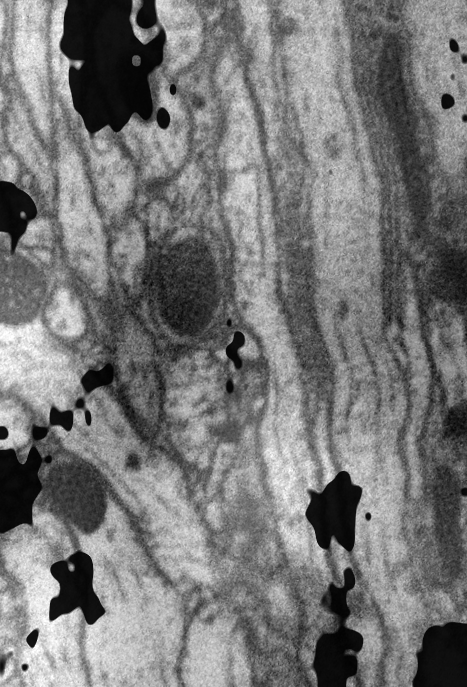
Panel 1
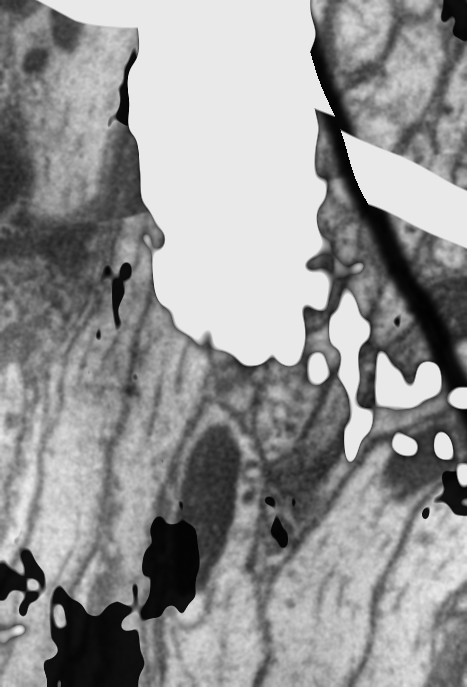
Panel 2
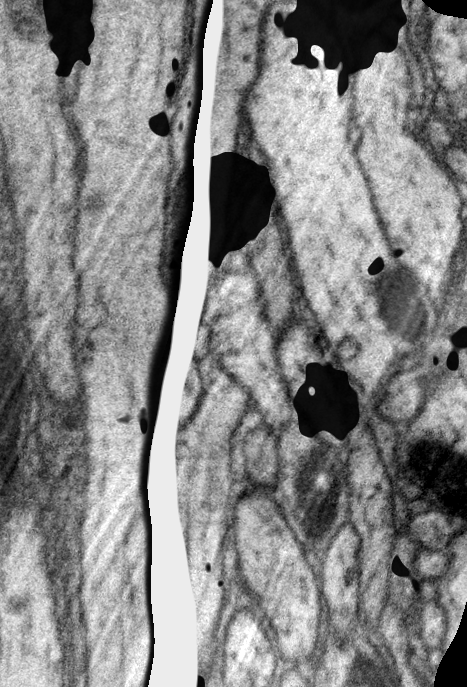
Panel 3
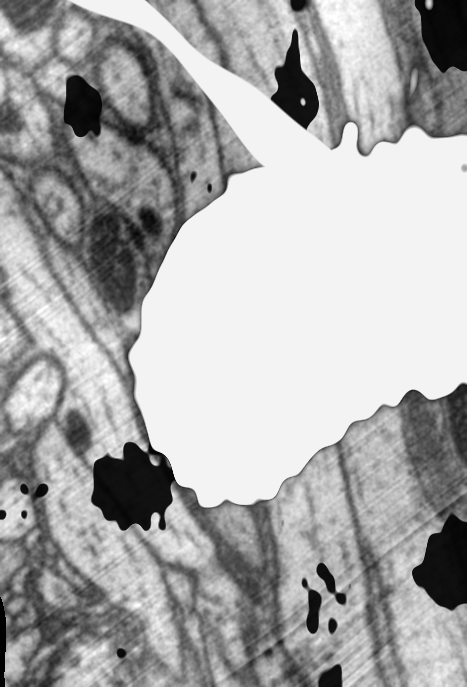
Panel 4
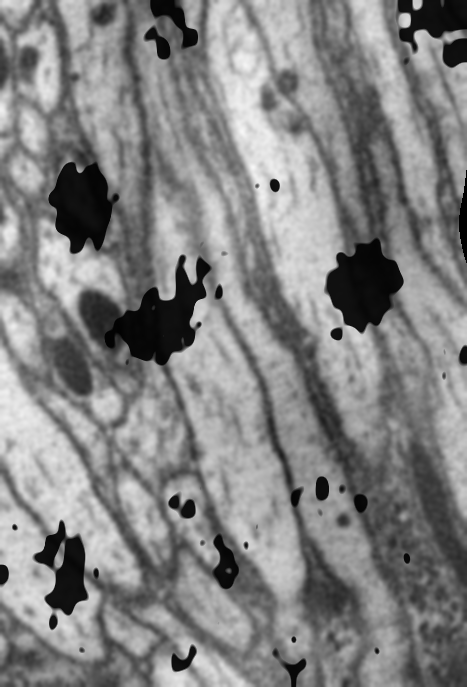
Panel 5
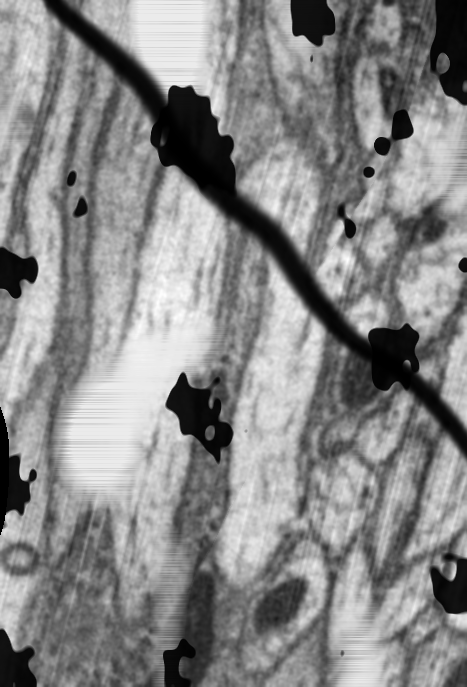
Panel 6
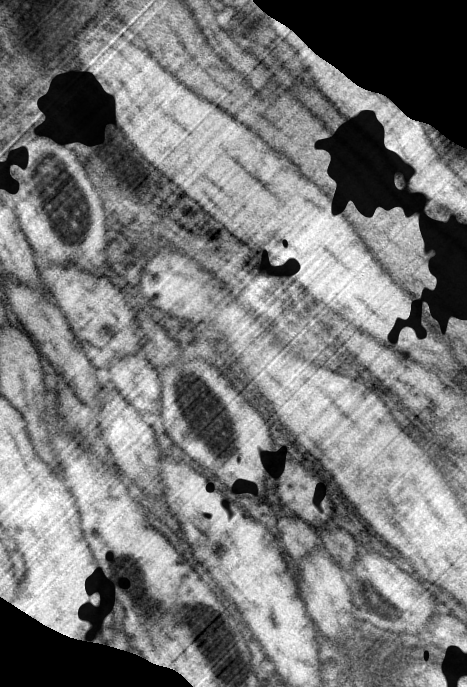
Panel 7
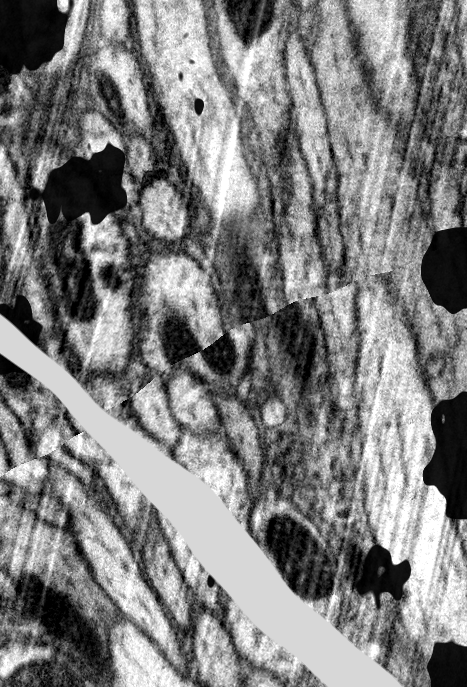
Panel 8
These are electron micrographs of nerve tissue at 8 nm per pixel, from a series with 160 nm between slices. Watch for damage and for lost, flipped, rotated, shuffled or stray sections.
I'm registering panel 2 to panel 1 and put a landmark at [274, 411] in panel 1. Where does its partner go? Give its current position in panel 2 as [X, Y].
[198, 398]

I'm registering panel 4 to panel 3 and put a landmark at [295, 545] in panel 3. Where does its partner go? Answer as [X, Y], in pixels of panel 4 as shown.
[107, 182]

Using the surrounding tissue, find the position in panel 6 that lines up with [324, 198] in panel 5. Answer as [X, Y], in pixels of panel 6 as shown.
[146, 225]

